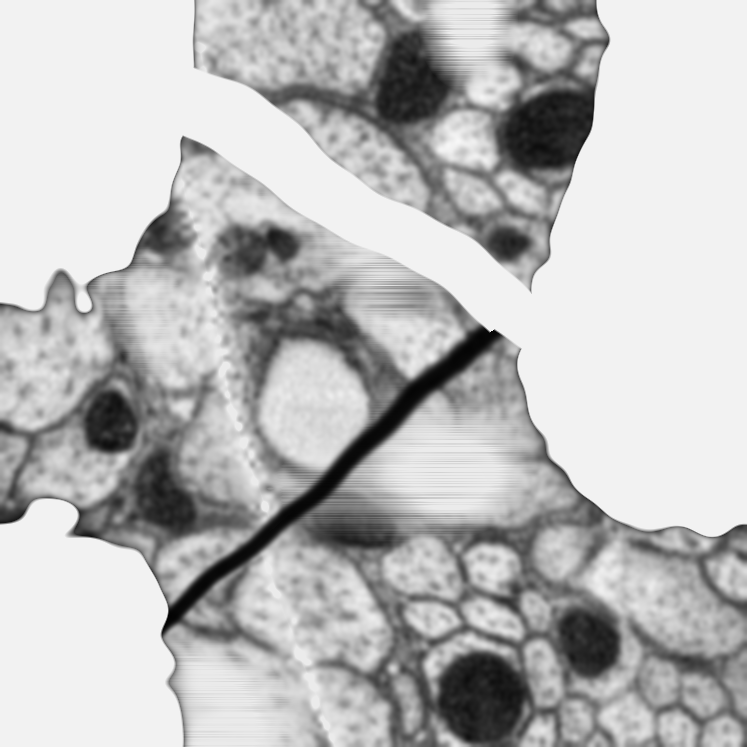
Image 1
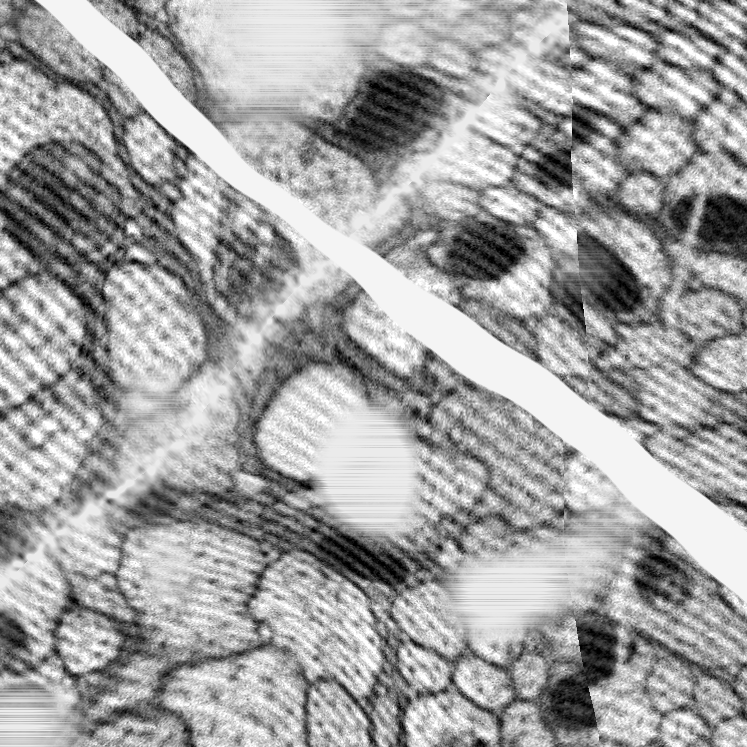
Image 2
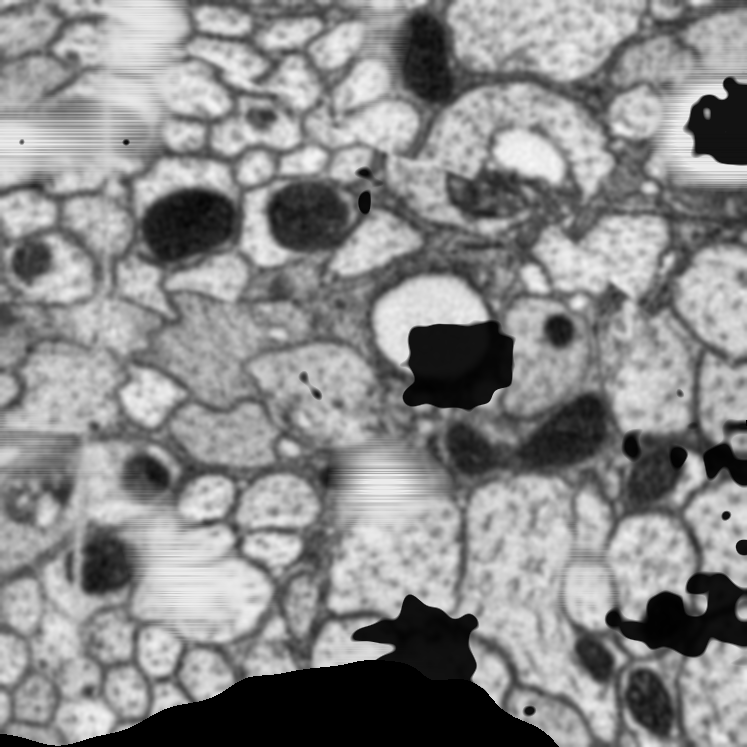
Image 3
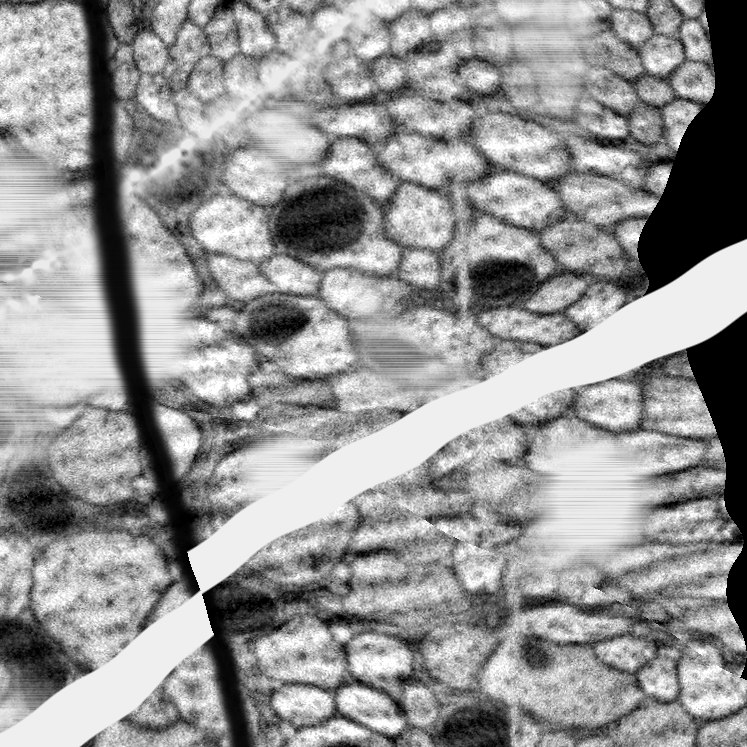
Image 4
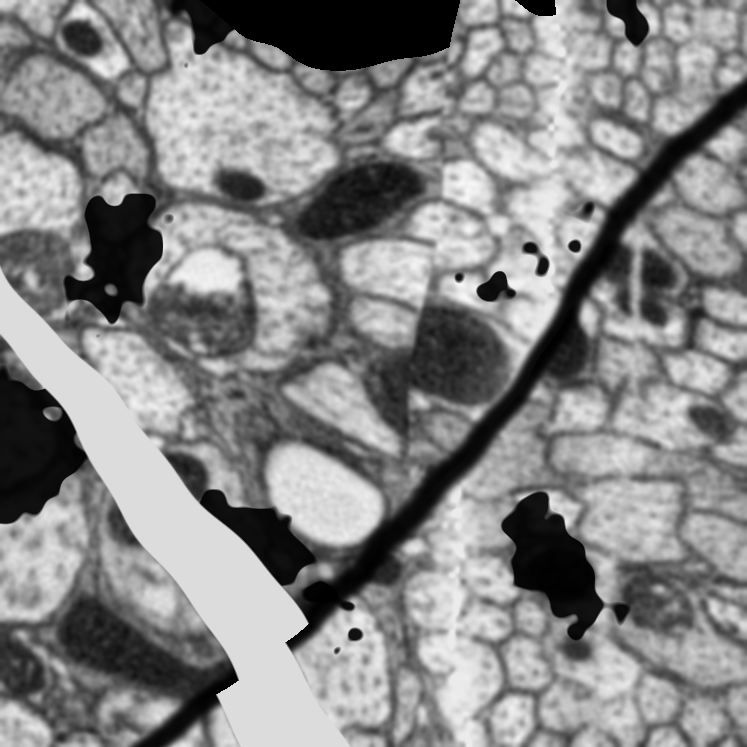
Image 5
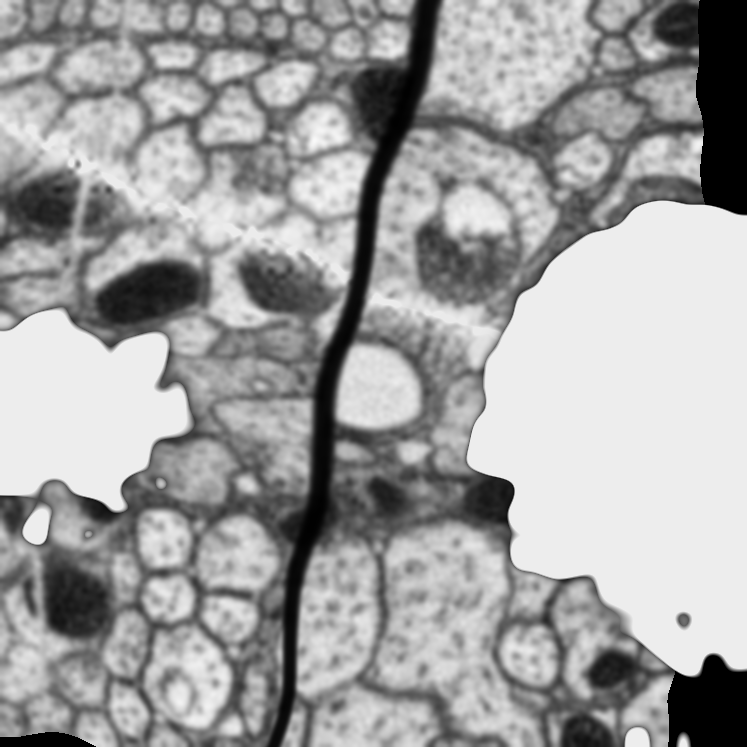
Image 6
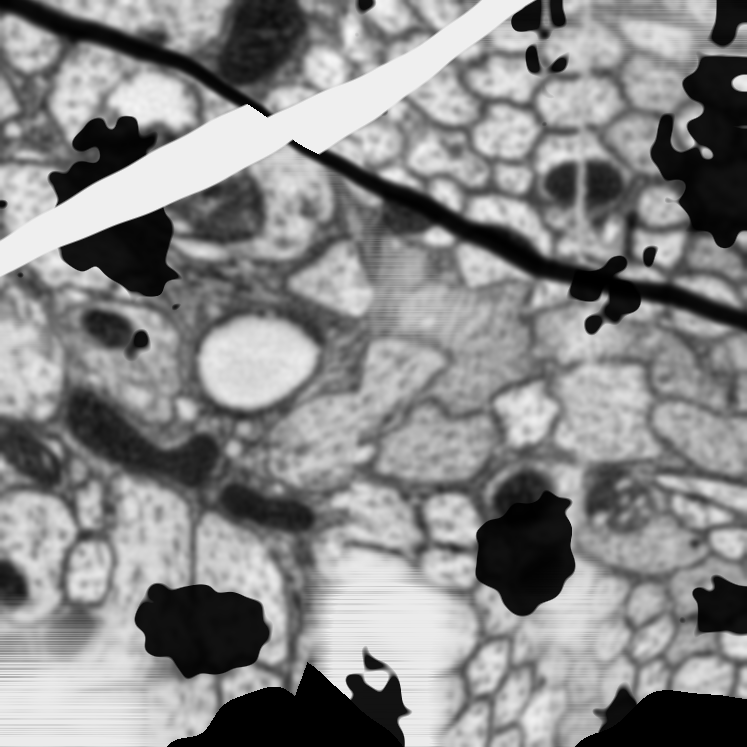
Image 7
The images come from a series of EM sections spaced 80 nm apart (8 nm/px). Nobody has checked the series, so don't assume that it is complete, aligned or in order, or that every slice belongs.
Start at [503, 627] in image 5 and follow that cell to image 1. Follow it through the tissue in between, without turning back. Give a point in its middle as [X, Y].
[499, 620]

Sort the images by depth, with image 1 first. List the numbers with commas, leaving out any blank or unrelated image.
1, 4, 2, 6, 3, 7, 5

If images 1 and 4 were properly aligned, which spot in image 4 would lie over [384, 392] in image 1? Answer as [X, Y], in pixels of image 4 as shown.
[218, 427]

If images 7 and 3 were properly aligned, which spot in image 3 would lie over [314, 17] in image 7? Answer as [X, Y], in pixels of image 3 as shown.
[393, 30]

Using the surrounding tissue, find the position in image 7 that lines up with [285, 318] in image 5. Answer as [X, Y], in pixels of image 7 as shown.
[290, 198]

